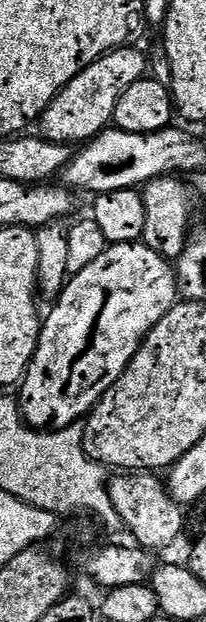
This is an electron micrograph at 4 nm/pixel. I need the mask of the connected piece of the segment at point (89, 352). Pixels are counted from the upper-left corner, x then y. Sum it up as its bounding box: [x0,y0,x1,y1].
[18,242,177,430]

